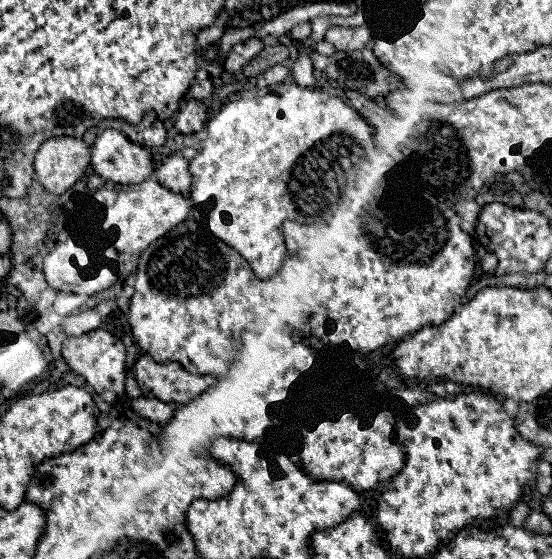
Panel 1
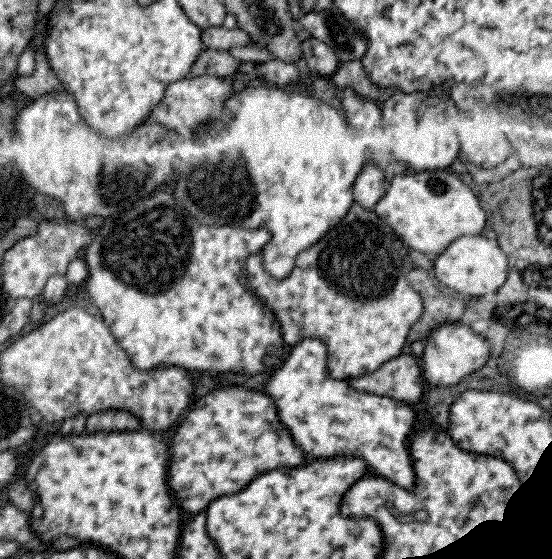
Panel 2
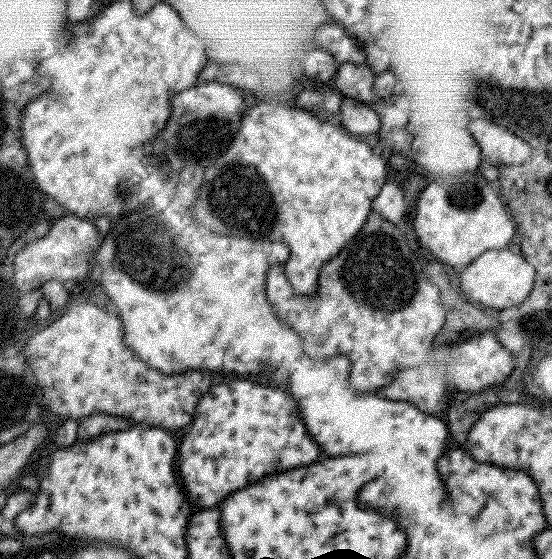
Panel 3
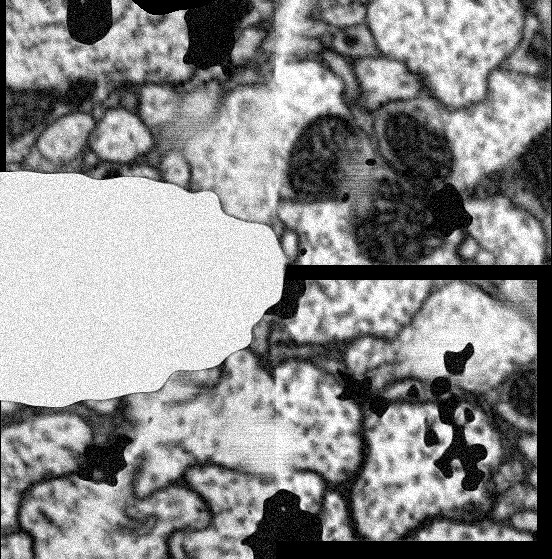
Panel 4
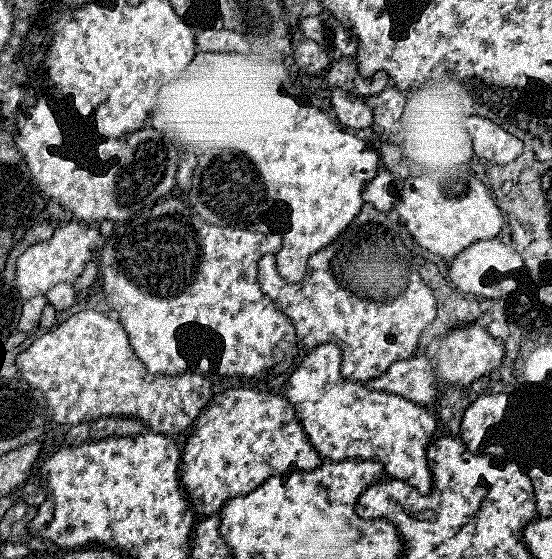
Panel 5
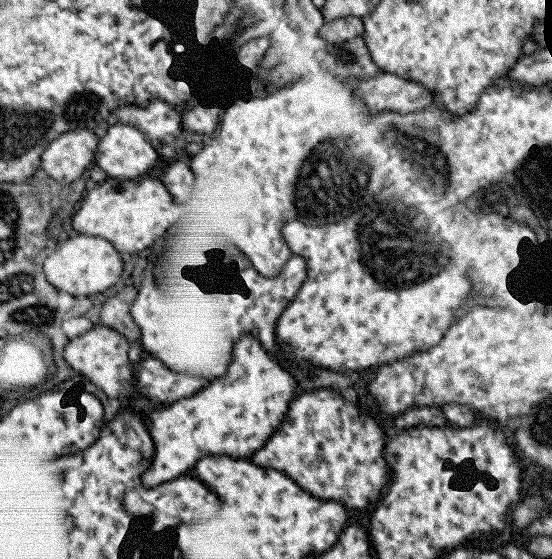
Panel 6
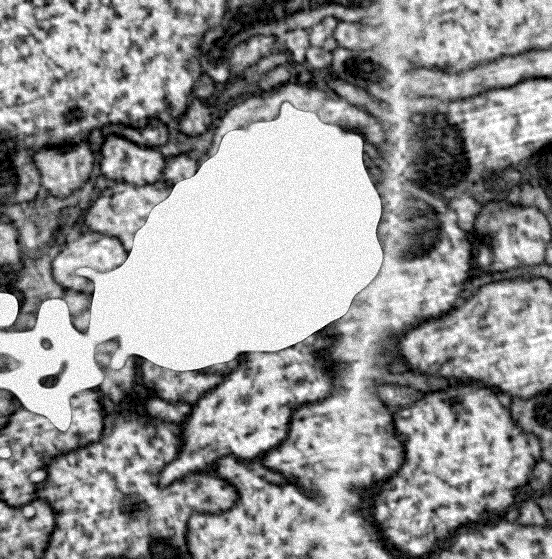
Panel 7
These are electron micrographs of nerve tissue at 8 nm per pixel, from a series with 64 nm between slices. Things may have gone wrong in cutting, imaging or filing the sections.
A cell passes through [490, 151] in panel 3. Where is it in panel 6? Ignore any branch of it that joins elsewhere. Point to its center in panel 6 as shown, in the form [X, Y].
[66, 159]

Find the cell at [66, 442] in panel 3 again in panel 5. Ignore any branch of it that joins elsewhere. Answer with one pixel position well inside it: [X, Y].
[78, 434]

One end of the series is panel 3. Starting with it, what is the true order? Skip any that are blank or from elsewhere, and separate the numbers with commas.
3, 5, 2, 4, 6, 1, 7

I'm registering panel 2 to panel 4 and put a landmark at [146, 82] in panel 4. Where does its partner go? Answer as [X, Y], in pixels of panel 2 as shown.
[417, 92]

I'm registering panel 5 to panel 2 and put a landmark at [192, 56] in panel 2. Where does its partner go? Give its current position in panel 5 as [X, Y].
[182, 56]

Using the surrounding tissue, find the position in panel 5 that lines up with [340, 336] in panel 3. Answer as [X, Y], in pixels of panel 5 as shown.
[334, 328]

